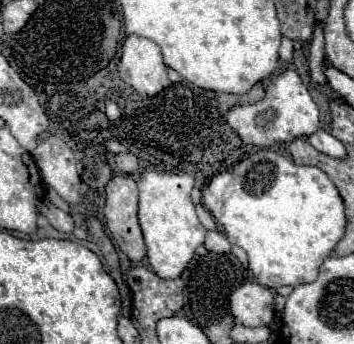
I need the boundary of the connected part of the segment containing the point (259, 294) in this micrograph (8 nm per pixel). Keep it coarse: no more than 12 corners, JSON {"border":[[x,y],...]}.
{"border":[[246,282],[230,294],[230,312],[246,328],[274,318],[268,288]]}

